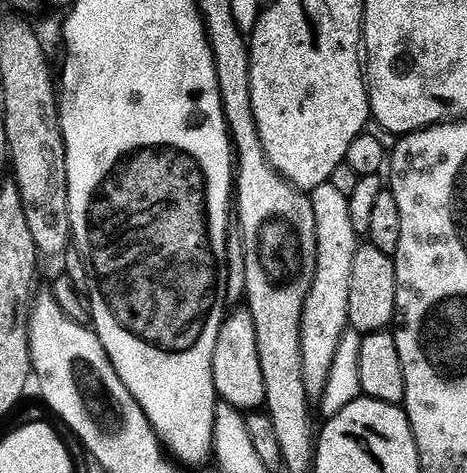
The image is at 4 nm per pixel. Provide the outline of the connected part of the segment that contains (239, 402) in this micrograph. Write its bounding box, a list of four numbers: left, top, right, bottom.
[212,306,264,413]

